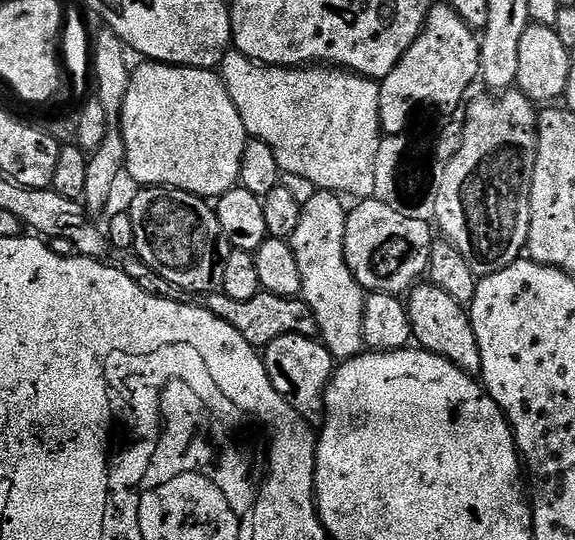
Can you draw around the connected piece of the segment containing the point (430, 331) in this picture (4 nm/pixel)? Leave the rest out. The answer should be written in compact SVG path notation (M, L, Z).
M419 283L410 290L404 301L406 314L414 332L413 340L430 353L448 359L456 367L471 375L481 374L480 347L476 343L470 314L463 302L452 299L440 287L429 283Z

